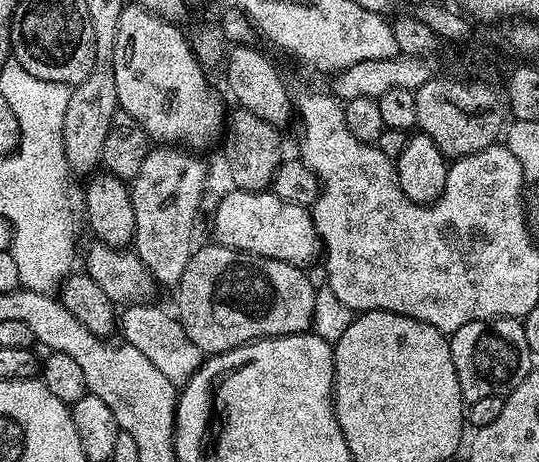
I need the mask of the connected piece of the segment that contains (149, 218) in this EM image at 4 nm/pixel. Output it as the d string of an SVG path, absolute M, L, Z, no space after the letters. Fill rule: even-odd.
M172 145L151 148L140 166L139 173L128 185L136 217L132 249L144 263L144 267L148 267L159 286L177 286L180 275L184 275L184 267L188 267L192 252L190 240L194 237L194 219L202 205L202 192L206 189L206 165L198 157L201 156L197 152Z

